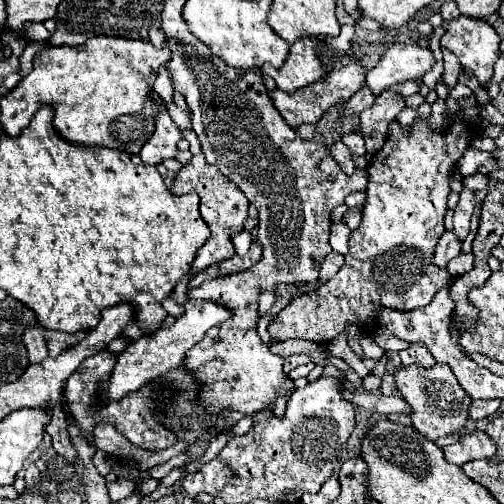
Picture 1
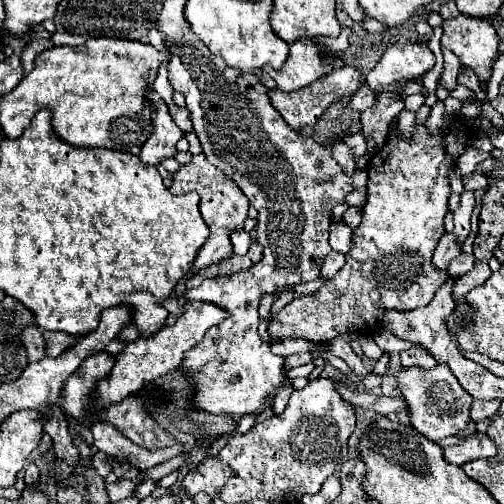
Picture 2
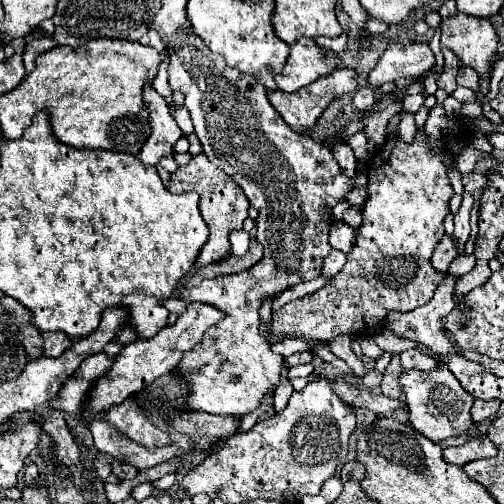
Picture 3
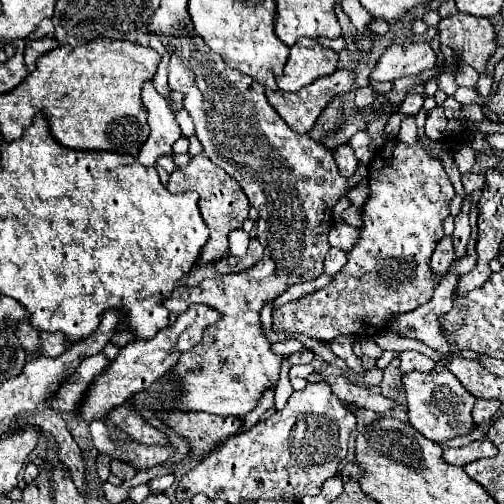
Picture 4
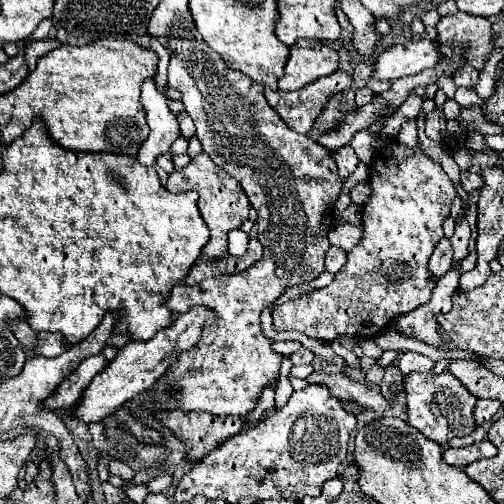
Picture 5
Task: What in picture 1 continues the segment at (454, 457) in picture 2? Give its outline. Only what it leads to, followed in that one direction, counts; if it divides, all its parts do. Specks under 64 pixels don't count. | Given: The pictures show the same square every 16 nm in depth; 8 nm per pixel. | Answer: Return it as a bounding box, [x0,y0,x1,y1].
[444,430,496,464]

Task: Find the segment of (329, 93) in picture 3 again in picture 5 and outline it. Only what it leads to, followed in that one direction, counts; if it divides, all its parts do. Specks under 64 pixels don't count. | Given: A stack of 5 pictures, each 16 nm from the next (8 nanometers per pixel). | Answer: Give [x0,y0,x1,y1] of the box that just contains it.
[264,72,352,134]

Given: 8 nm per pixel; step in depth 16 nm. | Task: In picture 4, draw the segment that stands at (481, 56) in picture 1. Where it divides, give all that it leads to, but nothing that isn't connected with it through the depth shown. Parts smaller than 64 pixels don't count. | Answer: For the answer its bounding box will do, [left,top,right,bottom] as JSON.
[438,12,496,74]

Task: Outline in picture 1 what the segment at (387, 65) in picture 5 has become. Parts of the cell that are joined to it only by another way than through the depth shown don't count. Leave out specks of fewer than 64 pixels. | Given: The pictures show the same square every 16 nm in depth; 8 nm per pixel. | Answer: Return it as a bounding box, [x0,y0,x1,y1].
[366,44,434,94]

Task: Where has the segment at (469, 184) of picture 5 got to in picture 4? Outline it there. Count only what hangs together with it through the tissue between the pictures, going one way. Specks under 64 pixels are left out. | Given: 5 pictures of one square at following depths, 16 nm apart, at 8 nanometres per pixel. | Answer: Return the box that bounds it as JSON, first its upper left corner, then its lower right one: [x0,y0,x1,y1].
[462,172,484,194]

